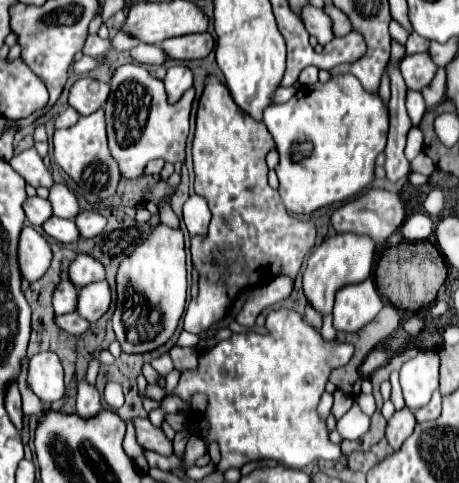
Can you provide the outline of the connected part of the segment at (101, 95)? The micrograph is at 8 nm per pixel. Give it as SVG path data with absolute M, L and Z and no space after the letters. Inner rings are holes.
M80 78L72 84L68 104L82 116L88 116L106 104L110 86L92 78Z

